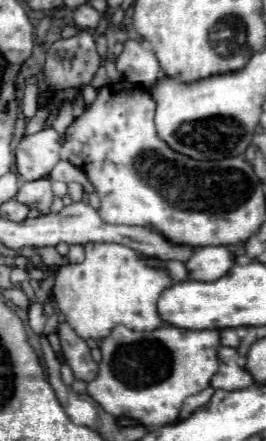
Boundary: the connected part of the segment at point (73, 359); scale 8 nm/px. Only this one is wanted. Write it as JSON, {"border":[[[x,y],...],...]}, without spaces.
{"border":[[[68,323],[58,325],[58,337],[60,337],[60,343],[62,343],[64,361],[70,365],[74,377],[80,379],[80,381],[86,381],[86,383],[96,379],[98,365],[92,361],[86,341],[80,339]]]}

